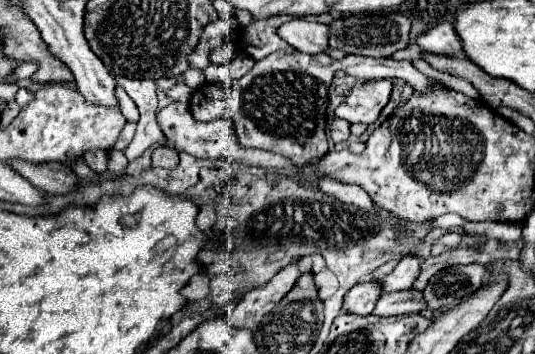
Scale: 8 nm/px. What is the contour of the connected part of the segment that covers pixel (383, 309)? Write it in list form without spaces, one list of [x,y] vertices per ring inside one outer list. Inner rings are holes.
[[[400,290],[400,292],[388,292],[382,294],[374,314],[376,316],[400,316],[410,312],[422,312],[426,308],[426,300],[422,290]]]

